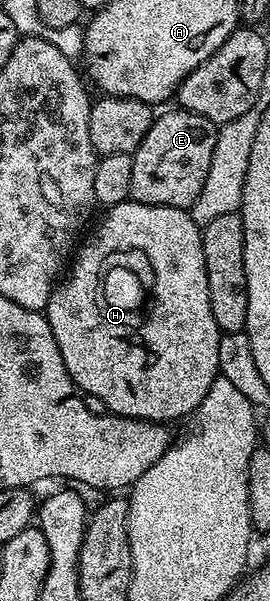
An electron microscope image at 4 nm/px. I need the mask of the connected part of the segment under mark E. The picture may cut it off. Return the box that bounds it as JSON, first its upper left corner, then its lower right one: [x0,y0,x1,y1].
[130,108,217,210]

